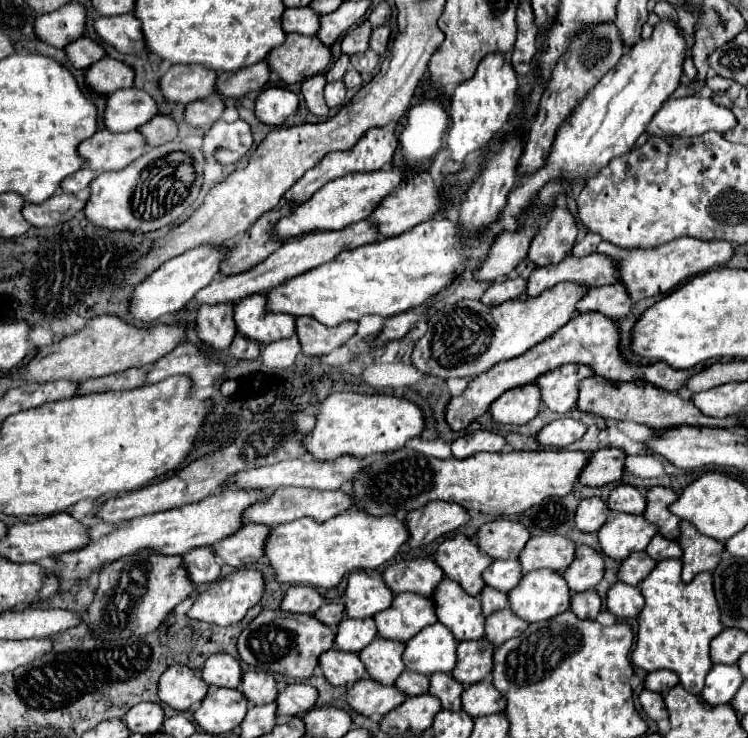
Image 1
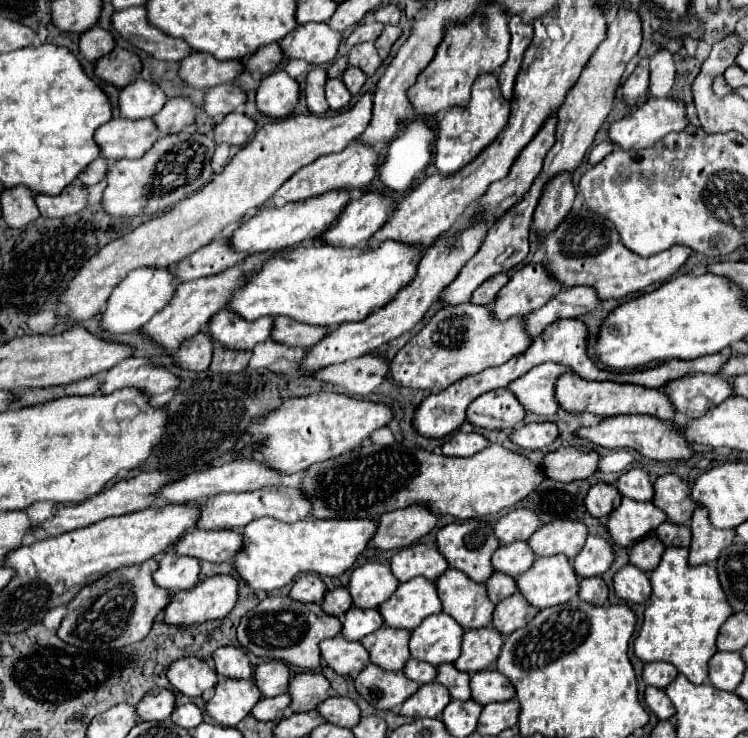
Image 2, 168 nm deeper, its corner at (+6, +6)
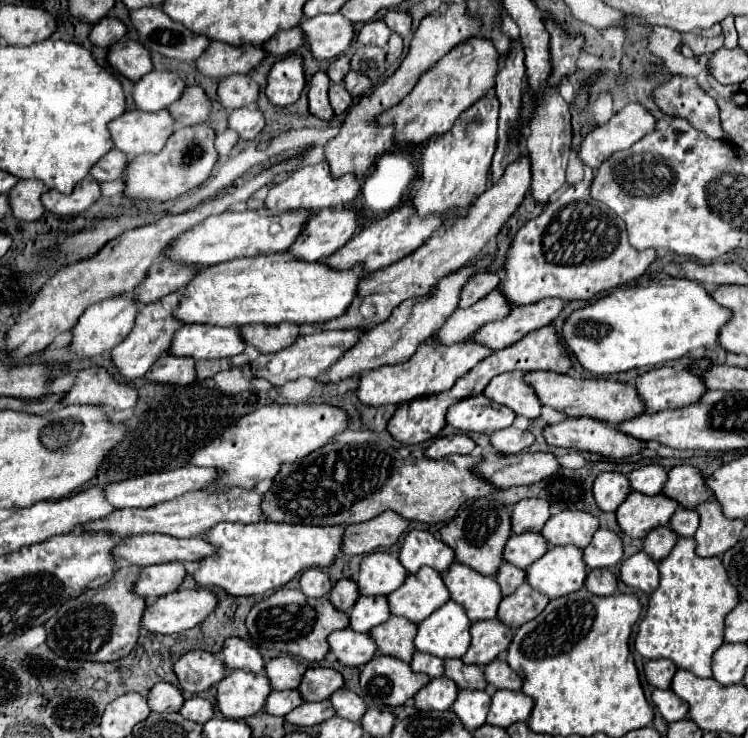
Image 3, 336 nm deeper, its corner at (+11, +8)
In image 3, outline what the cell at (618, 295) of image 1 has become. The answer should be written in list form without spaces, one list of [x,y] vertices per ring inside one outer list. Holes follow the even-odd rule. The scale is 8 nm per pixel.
[[[542,299],[540,303],[532,303],[532,307],[512,307],[504,319],[484,323],[468,339],[482,347],[488,347],[490,351],[510,347],[526,333],[550,325],[550,321],[558,317],[562,307],[564,303],[560,303],[560,299]]]

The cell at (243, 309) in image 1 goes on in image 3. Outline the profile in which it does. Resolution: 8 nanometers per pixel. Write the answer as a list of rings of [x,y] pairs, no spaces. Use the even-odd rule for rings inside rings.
[[[180,327],[166,353],[198,361],[234,357],[244,349],[236,327]]]

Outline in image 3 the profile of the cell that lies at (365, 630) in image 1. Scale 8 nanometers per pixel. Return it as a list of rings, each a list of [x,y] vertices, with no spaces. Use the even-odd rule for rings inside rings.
[[[384,595],[380,597],[360,597],[350,611],[350,627],[360,633],[368,633],[372,627],[388,621],[390,607]]]

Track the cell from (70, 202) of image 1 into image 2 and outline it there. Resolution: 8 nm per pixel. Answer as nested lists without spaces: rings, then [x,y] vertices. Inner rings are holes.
[[[73,181],[59,195],[37,195],[35,205],[43,217],[67,217],[87,205],[87,193],[81,183]]]

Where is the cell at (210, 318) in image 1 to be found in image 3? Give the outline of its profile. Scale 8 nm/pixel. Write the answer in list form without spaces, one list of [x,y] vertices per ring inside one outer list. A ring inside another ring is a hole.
[[[162,355],[150,367],[146,379],[160,385],[188,385],[196,379],[196,371],[192,359],[168,359],[168,355]]]

